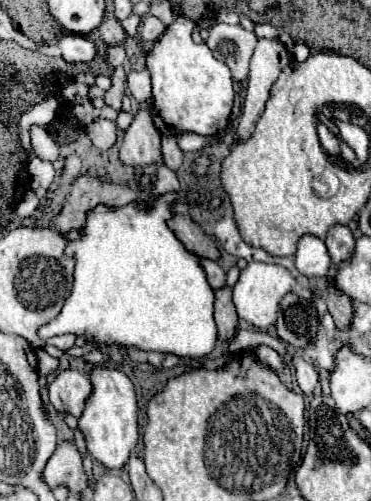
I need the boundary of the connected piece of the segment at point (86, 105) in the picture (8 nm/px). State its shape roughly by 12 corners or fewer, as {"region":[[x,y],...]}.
{"region":[[86,97],[75,103],[77,119],[85,125],[98,118],[115,121],[119,115],[105,105],[95,109]]}

